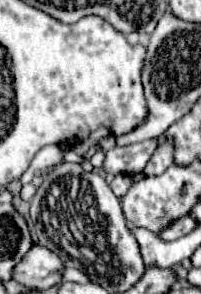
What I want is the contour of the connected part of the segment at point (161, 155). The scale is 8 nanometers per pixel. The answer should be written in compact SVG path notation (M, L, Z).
M165 138L163 142L159 142L155 154L151 156L151 160L147 162L147 166L143 170L145 176L159 176L159 174L163 174L173 164L173 150L175 150L175 146L173 146L171 138Z

